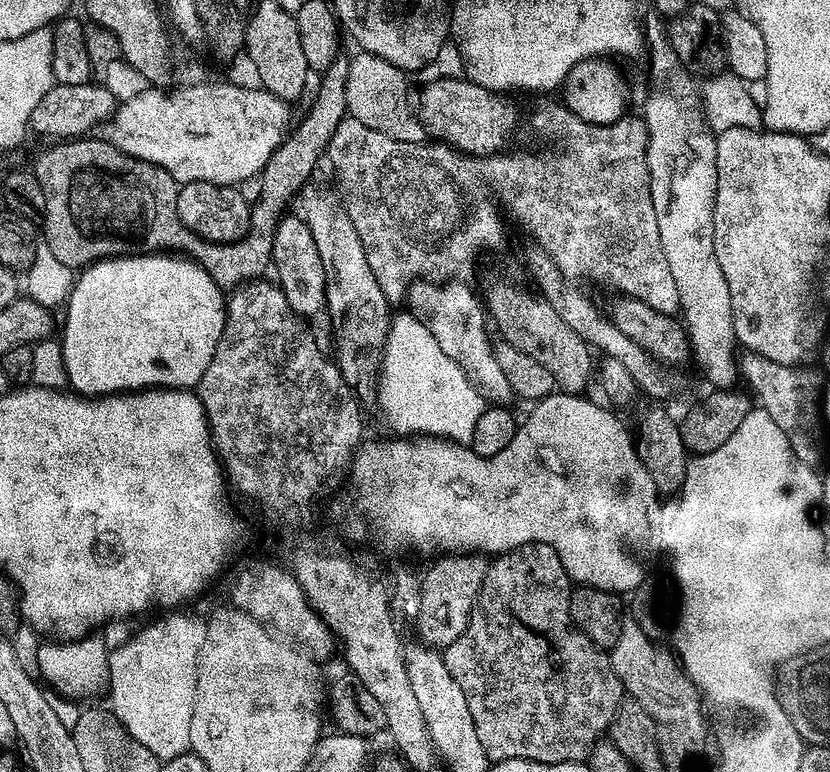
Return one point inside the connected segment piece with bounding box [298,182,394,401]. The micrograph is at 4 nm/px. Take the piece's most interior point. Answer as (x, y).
(360, 315)

